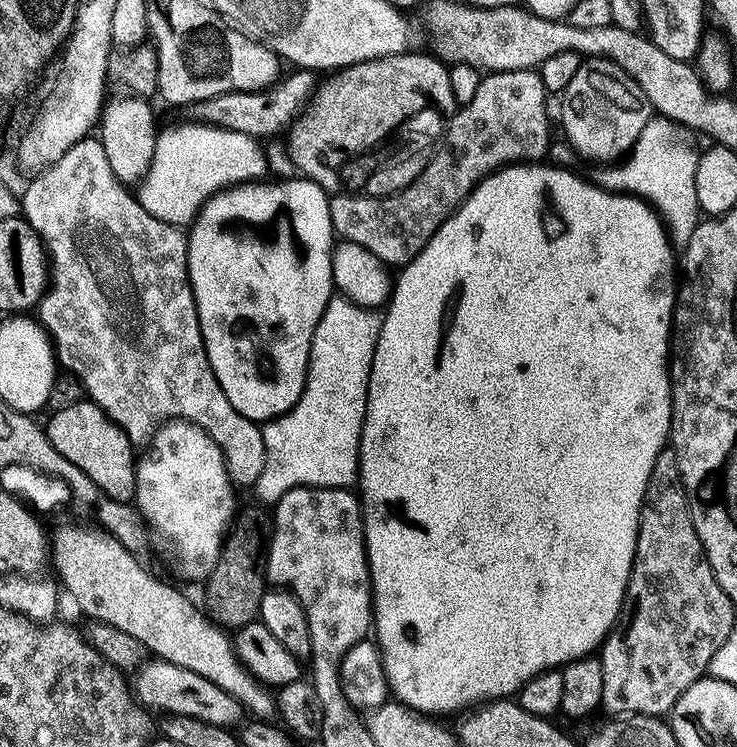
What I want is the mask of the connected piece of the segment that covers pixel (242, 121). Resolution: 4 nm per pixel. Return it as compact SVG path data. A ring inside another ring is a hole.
M292 70L278 83L263 92L223 92L214 98L199 100L191 105L191 119L198 124L209 124L211 128L230 130L238 134L265 138L276 136L292 127L302 109L318 87L313 73L308 70Z

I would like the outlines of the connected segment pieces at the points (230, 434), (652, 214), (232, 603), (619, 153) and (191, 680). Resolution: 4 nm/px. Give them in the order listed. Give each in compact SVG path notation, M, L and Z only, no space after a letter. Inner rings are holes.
M85 138L78 141L74 146L70 146L70 150L66 150L66 154L62 154L62 158L58 158L58 162L48 165L37 176L40 177L30 181L28 189L24 194L22 193L22 216L38 234L38 238L43 242L44 250L48 254L50 283L48 291L44 293L44 297L38 305L38 313L40 312L38 320L51 339L59 367L79 381L87 399L101 408L132 439L133 445L147 445L156 435L156 431L162 425L167 424L169 420L186 420L190 424L197 424L220 447L228 467L228 476L232 479L233 485L255 485L266 462L264 433L257 421L238 414L238 410L234 410L234 406L230 406L230 398L226 398L222 386L218 386L218 378L208 361L196 309L196 299L188 277L187 235L177 225L167 224L151 216L140 205L139 199L133 193L131 196L128 193L131 191L125 185L120 184L118 178L114 178L114 170L110 170L110 161L106 158L106 150L102 150L102 142L98 138Z
M525 162L525 163L523 163L523 164L514 164L514 165L511 165L511 166L509 166L509 167L506 167L506 168L502 168L502 169L500 169L500 171L498 171L498 172L493 172L493 173L492 173L492 175L490 175L490 176L488 176L488 177L486 177L486 179L484 179L484 181L482 181L482 183L481 183L481 184L479 184L479 186L478 186L478 187L476 187L476 189L474 189L474 190L473 190L473 192L471 192L471 194L469 194L469 195L468 195L468 197L467 197L467 198L465 198L465 200L464 200L464 201L463 201L463 202L461 202L461 204L460 204L460 209L459 209L459 210L458 210L458 211L457 211L457 212L455 212L455 213L454 213L454 215L452 215L452 217L450 217L450 218L449 218L449 219L448 219L448 220L447 220L447 221L446 221L446 222L442 222L442 226L441 226L441 227L440 227L440 228L439 228L439 230L437 230L437 232L436 232L436 233L434 233L434 235L433 235L433 236L432 236L432 237L431 237L431 238L430 238L430 242L426 242L426 246L425 246L425 247L424 247L424 249L422 249L422 250L421 250L421 252L420 252L420 253L419 253L419 254L418 254L418 255L417 255L417 256L415 256L415 258L414 258L414 259L412 259L412 261L410 261L410 262L409 262L409 264L406 264L406 265L403 265L403 267L401 267L401 268L400 268L400 269L399 269L399 272L400 272L400 277L399 277L399 276L398 276L398 275L397 275L397 276L396 276L396 277L395 277L395 280L394 280L394 287L393 287L393 289L392 289L392 294L391 294L391 297L390 297L390 299L389 299L389 301L388 301L388 303L387 303L387 305L386 305L386 311L388 311L388 313L387 313L387 312L386 312L386 311L385 311L385 312L384 312L384 313L383 313L383 316L382 316L382 323L381 323L381 326L380 326L380 337L379 337L379 338L378 338L378 346L377 346L377 347L376 347L376 349L375 349L375 350L374 350L374 362L373 362L373 363L372 363L372 365L371 365L371 366L370 366L370 382L369 382L369 383L368 383L368 401L367 401L367 402L366 402L366 418L365 418L365 419L364 419L364 425L363 425L363 426L362 426L362 434L361 434L361 435L360 435L360 475L359 475L359 477L358 477L358 495L359 495L359 497L360 497L360 509L361 509L361 510L362 510L362 518L363 518L363 519L364 519L364 545L365 545L365 546L366 546L366 554L367 554L367 555L368 555L368 569L369 569L369 570L370 570L370 578L371 578L371 579L372 579L372 628L373 628L373 629L374 629L374 636L375 636L375 632L376 632L376 637L374 637L374 643L375 643L375 645L376 645L376 647L377 647L377 648L379 648L379 649L380 649L380 660L381 660L381 661L382 661L382 663L384 663L384 676L385 676L385 677L386 677L386 679L387 679L387 680L388 680L388 686L389 686L389 689L390 689L390 692L391 692L391 695L392 695L392 696L393 696L393 697L395 697L395 699L396 699L396 700L397 700L397 701L399 701L399 703L401 703L401 704L404 704L404 705L405 705L405 707L407 707L407 708L408 708L408 709L411 709L411 710L412 710L412 711L414 711L414 712L417 712L417 713L419 713L419 714L427 714L427 715L428 715L428 716L429 716L429 717L432 717L432 718L440 718L440 715L442 715L442 714L443 714L443 712L460 712L460 711L461 711L461 712L460 712L460 713L463 713L463 712L464 712L464 711L465 711L465 710L472 710L472 709L475 709L475 708L476 708L476 707L477 707L477 706L480 706L480 705L483 705L483 704L484 704L484 703L485 703L485 702L491 702L491 701L493 701L493 700L503 700L503 699L505 699L505 698L512 698L512 697L515 697L515 696L516 696L516 695L517 695L517 693L519 693L519 690L520 690L520 687L521 687L521 686L523 686L523 684L525 684L525 683L526 683L526 682L530 682L530 678L534 678L534 677L535 677L535 676L537 676L537 675L538 675L538 674L542 674L542 673L543 673L543 672L550 672L550 671L553 671L553 670L560 670L560 669L563 669L563 667L564 667L564 665L566 665L566 664L570 664L570 663L572 663L572 661L573 661L573 660L582 660L582 659L585 659L585 658L588 658L588 657L591 657L591 656L592 656L592 655L593 655L593 653L595 653L595 652L596 652L596 651L597 651L597 649L599 649L599 648L600 648L600 647L601 647L601 645L603 645L603 643L604 643L604 641L605 641L605 640L607 640L607 639L608 639L608 633L609 633L609 632L611 632L611 631L612 631L612 629L613 629L613 628L615 628L615 626L616 626L616 619L618 619L618 618L619 618L619 616L620 616L620 607L622 607L622 606L623 606L623 604L624 604L624 591L625 591L625 590L626 590L626 589L627 589L627 588L628 588L628 575L629 575L629 574L630 574L630 570L631 570L631 569L632 569L632 559L633 559L633 558L634 558L634 550L635 550L635 549L636 549L636 539L637 539L637 538L638 538L638 522L639 522L639 521L640 521L640 507L641 507L641 506L642 506L642 502L643 502L643 501L644 501L644 495L645 495L645 494L646 494L646 486L647 486L647 485L648 485L648 483L649 483L649 482L650 482L650 470L654 470L654 462L655 462L655 461L656 461L656 459L657 459L657 458L658 458L658 454L659 454L659 453L660 453L660 452L663 452L663 451L665 451L665 448L666 448L666 445L667 445L667 444L668 444L668 443L669 443L669 440L670 440L670 433L671 433L671 431L672 431L672 381L671 381L671 379L670 379L670 368L669 368L669 364L670 364L670 333L671 333L671 331L672 331L672 310L673 310L673 308L675 308L675 306L676 306L676 293L677 293L677 291L678 291L678 256L677 256L677 253L676 253L676 252L675 252L675 251L674 251L674 245L673 245L673 243L672 243L672 241L671 241L671 240L669 240L669 239L668 239L668 230L667 230L667 228L665 228L665 226L664 226L664 222L663 222L663 220L661 220L661 219L660 219L660 217L659 217L659 216L657 216L657 214L656 214L656 212L655 212L655 210L654 210L654 209L653 209L653 208L652 208L652 207L651 207L651 206L649 206L649 204L647 204L647 203L646 203L646 202L645 202L645 201L644 201L644 200L639 200L639 199L638 199L638 198L637 198L637 197L636 197L636 196L626 196L626 195L623 195L623 194L621 194L621 193L618 193L618 192L608 192L608 191L607 191L607 190L606 190L606 189L605 189L605 188L598 188L598 187L596 187L596 185L595 185L595 184L593 184L593 183L591 183L591 182L589 182L589 181L588 181L588 180L587 180L587 179L585 179L585 177L584 177L584 180L583 180L583 178L582 178L582 177L580 177L580 176L575 176L575 174L574 174L574 173L572 173L572 172L567 172L567 170L566 170L566 169L564 169L564 168L551 168L551 166L550 166L550 165L548 165L548 162Z
M264 506L239 509L231 529L224 537L219 560L204 582L204 612L213 624L225 630L238 630L253 623L259 615L261 600L268 590L268 582L262 571L262 559L266 538L272 535L272 517Z
M588 58L583 61L578 70L578 74L574 74L574 78L570 78L570 86L566 86L566 90L559 97L560 100L560 124L564 127L564 132L568 135L568 144L580 156L585 156L588 160L600 160L596 162L616 162L625 154L631 152L634 142L642 134L642 126L646 126L646 122L651 120L654 115L654 109L651 102L646 98L646 94L642 94L642 86L638 86L638 82L634 82L634 78L630 78L630 74L626 74L614 62L609 60L601 60L599 58Z
M159 658L141 665L139 671L131 677L130 688L135 699L145 709L165 708L165 713L200 719L222 728L231 729L239 725L246 716L243 706L230 694L226 694L226 690L214 686L210 678L202 678L202 674L194 674L194 670L182 670L182 666L174 666Z

